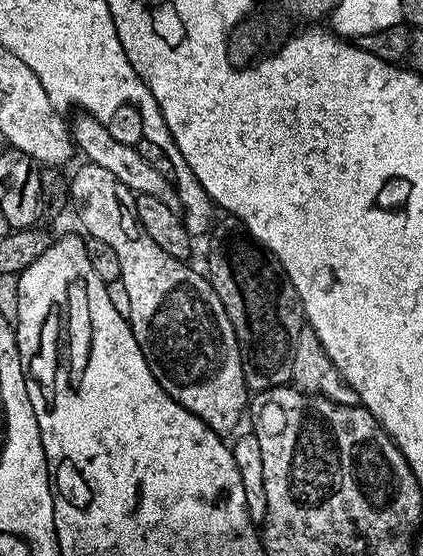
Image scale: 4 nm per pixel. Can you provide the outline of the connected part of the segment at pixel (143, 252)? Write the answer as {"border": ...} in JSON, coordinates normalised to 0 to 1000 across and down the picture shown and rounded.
{"border":[[[208,290],[194,291],[194,300],[184,304],[163,322],[163,354],[168,372],[182,378],[182,387],[191,392],[191,401],[201,406],[199,421],[213,430],[232,430],[234,433],[253,433],[253,441],[262,441],[262,448],[272,448],[272,457],[281,462],[281,484],[286,486],[286,505],[300,516],[303,540],[310,541],[307,567],[303,570],[305,588],[319,599],[319,613],[329,613],[329,628],[338,628],[338,642],[348,649],[348,656],[357,664],[357,671],[366,678],[366,685],[376,685],[383,700],[423,728],[433,728],[433,736],[442,736],[461,750],[470,750],[494,766],[494,773],[513,777],[515,782],[539,784],[539,775],[558,777],[563,773],[560,759],[567,757],[570,746],[582,745],[584,727],[593,718],[593,705],[579,694],[579,673],[574,671],[574,653],[570,649],[570,629],[560,619],[556,606],[556,592],[546,592],[546,577],[537,570],[537,556],[527,556],[527,541],[518,541],[518,534],[508,527],[508,520],[494,509],[492,500],[482,493],[475,495],[435,466],[416,466],[404,462],[404,455],[385,455],[385,448],[376,448],[376,441],[366,441],[366,433],[357,433],[357,426],[348,426],[348,419],[338,412],[338,405],[324,394],[324,369],[314,345],[300,340],[300,333],[291,333],[291,326],[281,326],[281,318],[270,318],[255,304],[243,304],[243,297],[225,297]]]}

